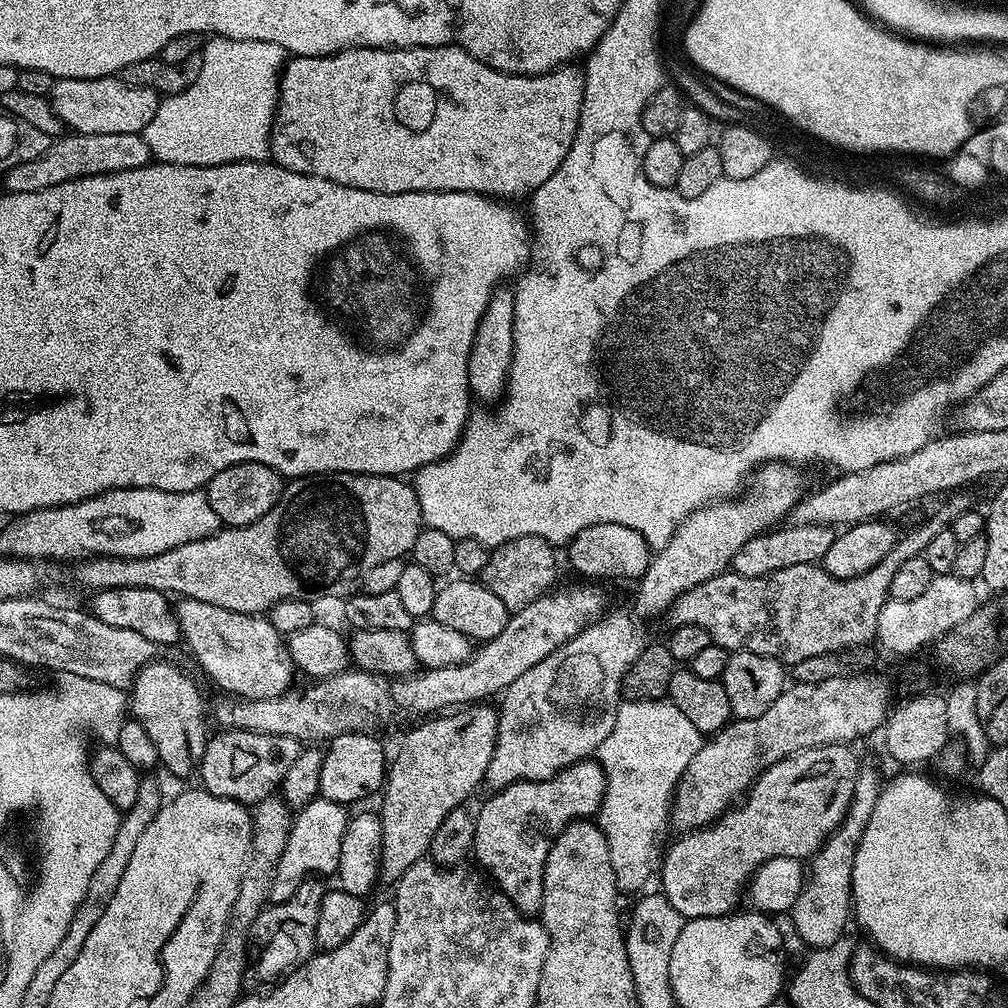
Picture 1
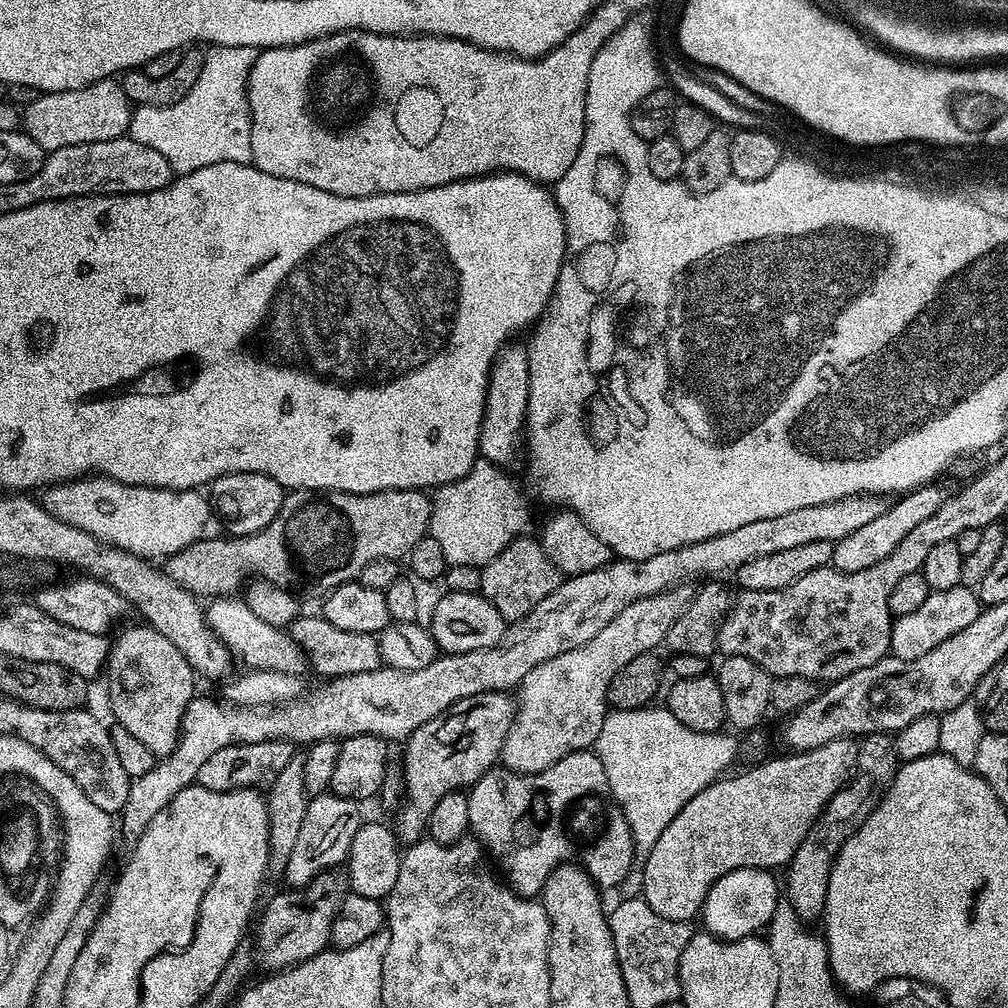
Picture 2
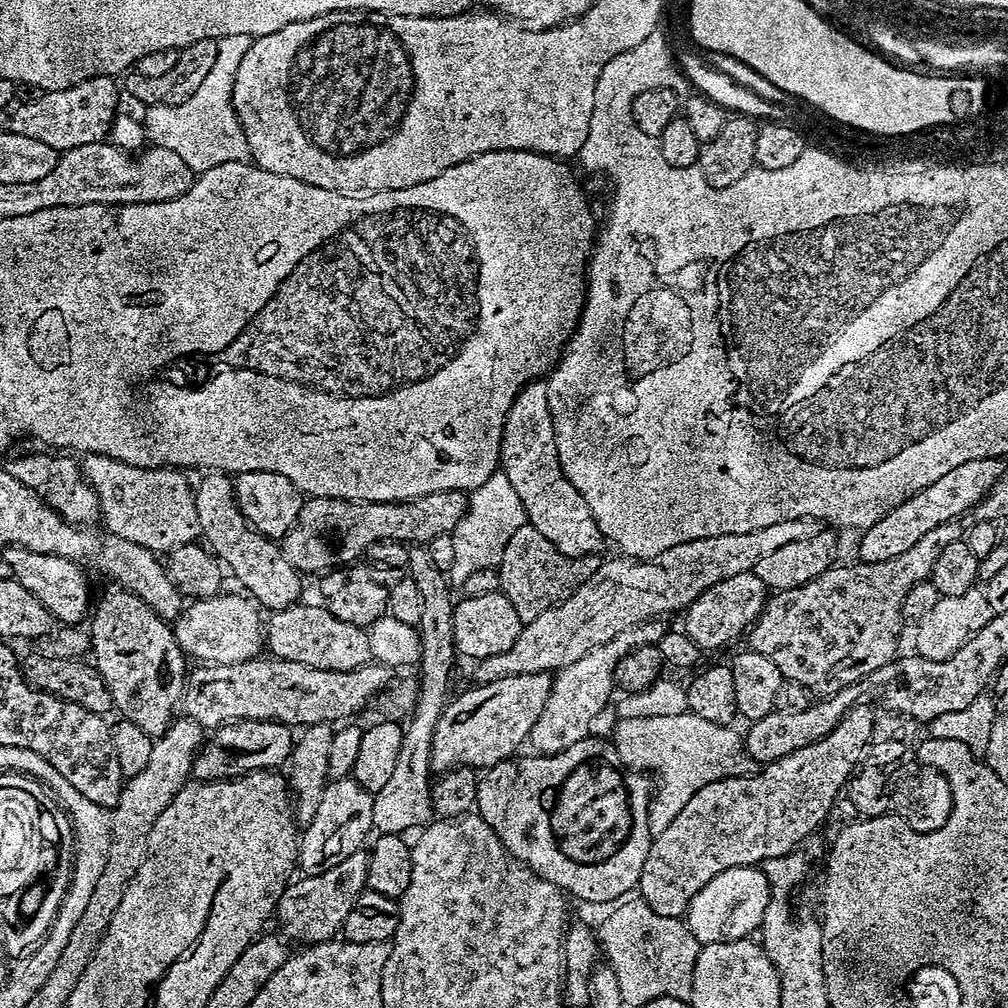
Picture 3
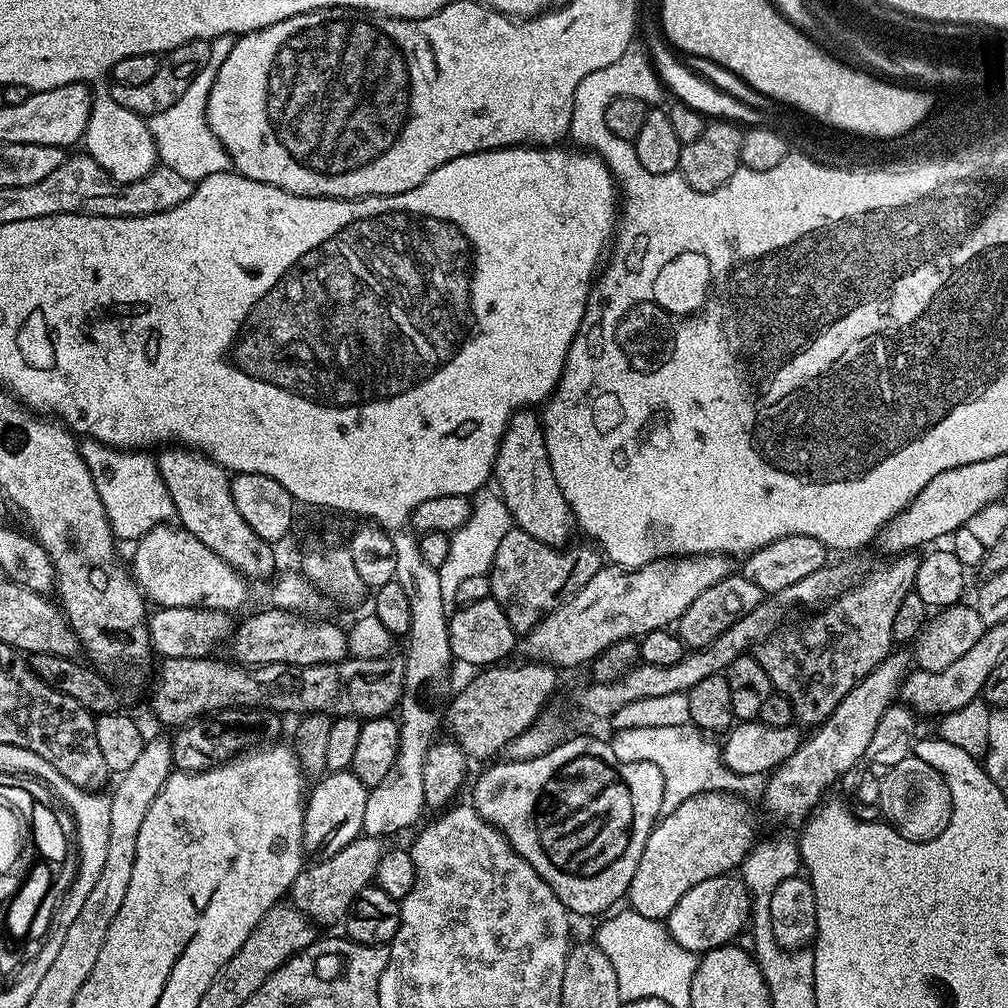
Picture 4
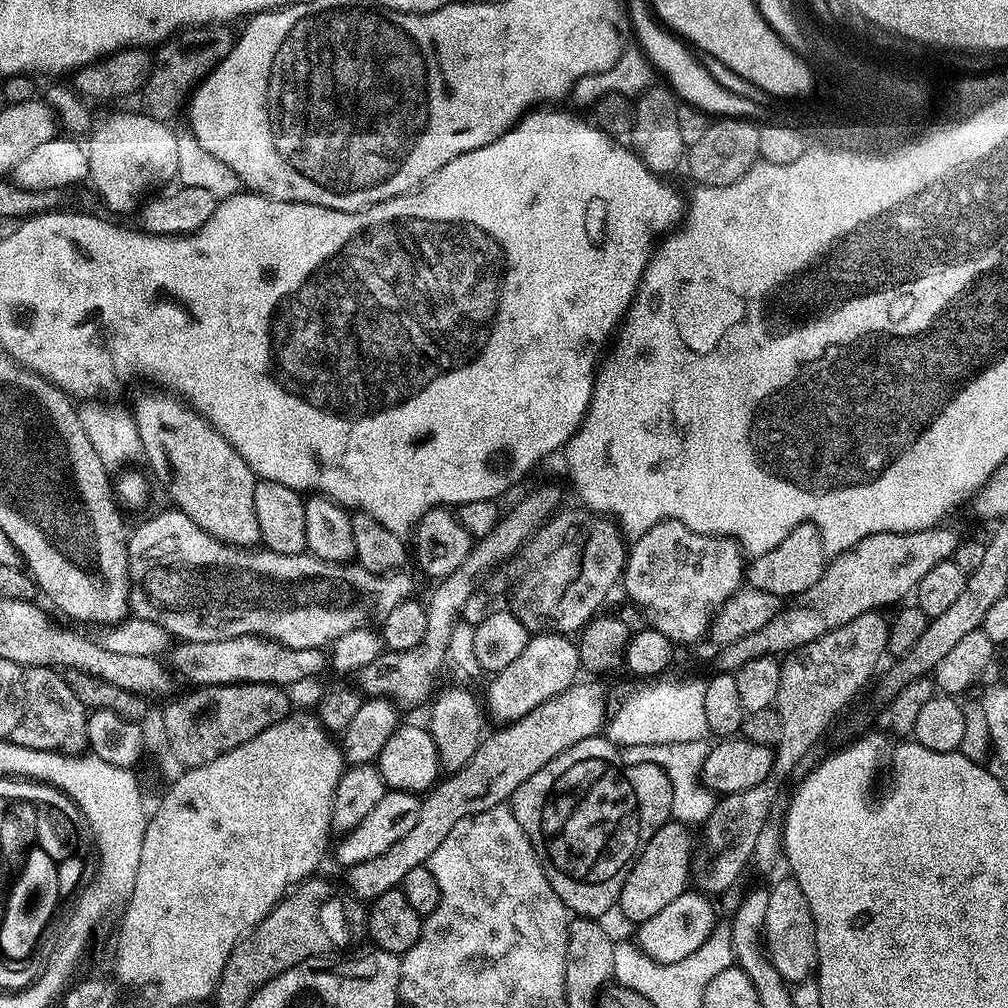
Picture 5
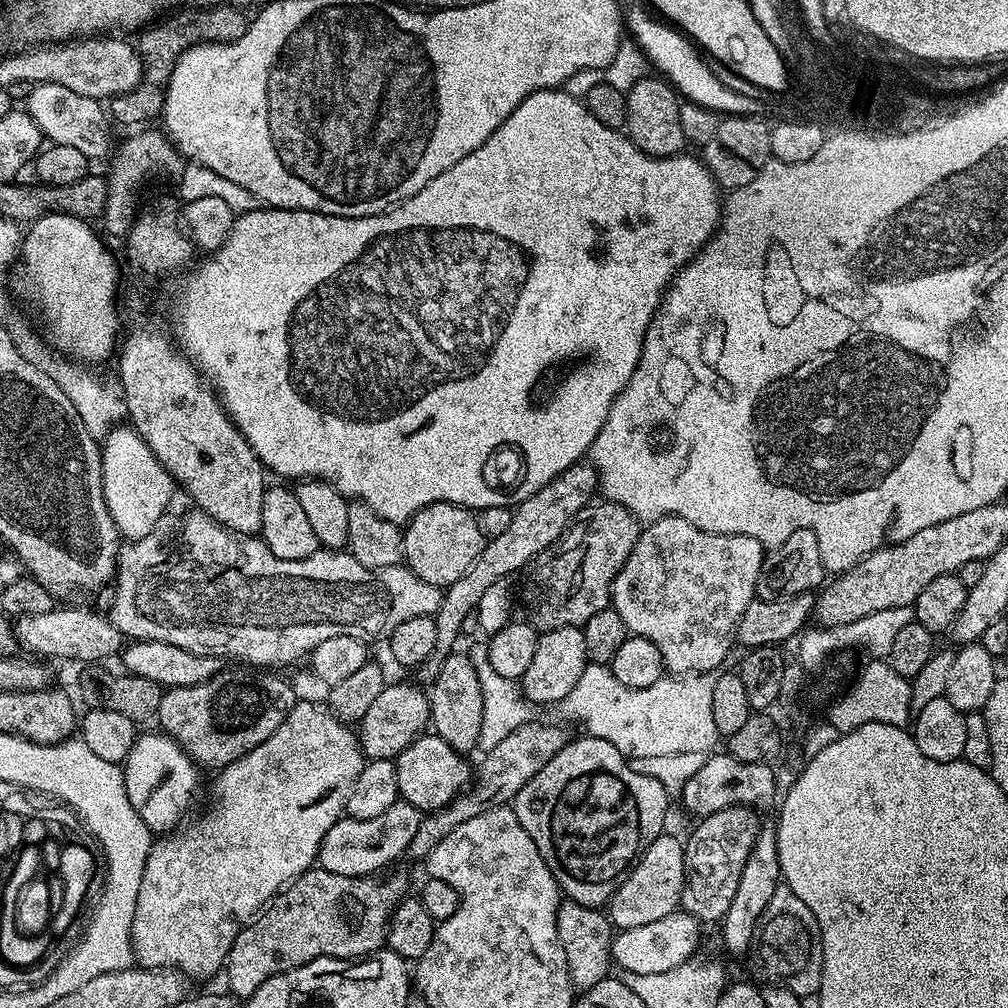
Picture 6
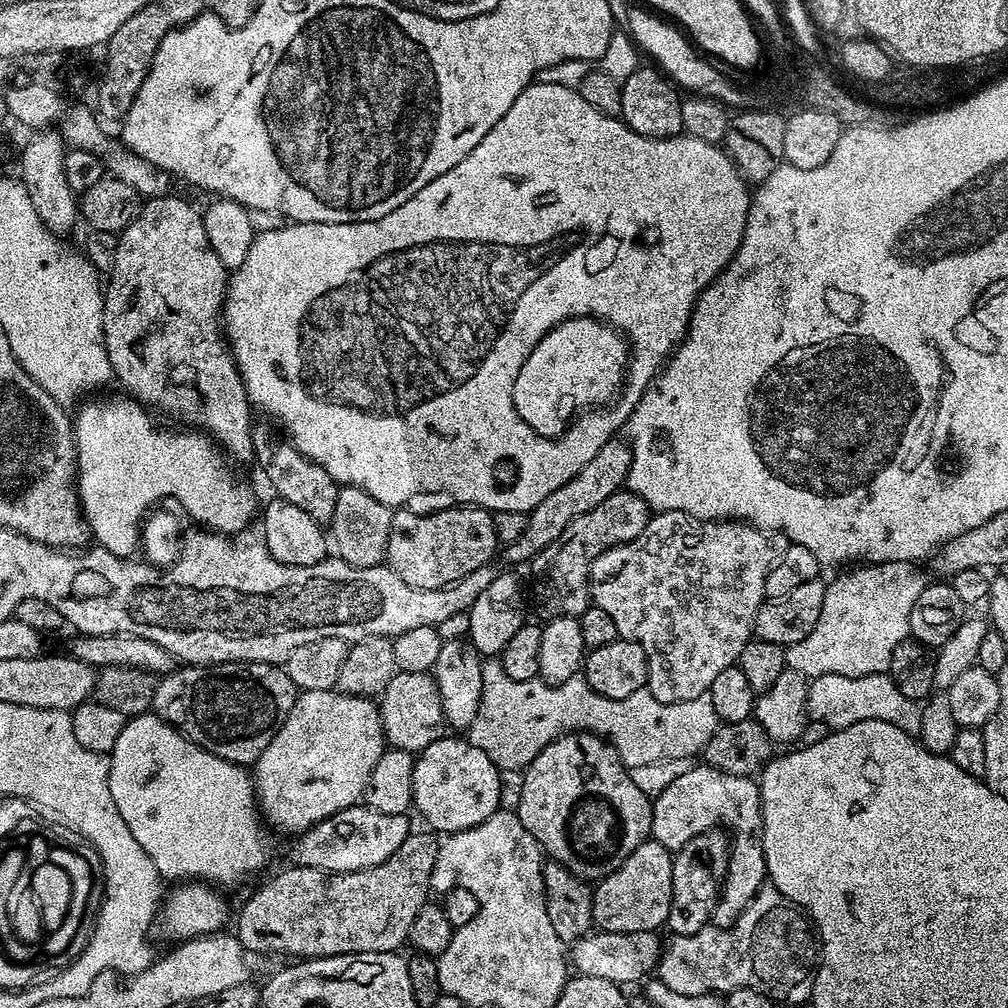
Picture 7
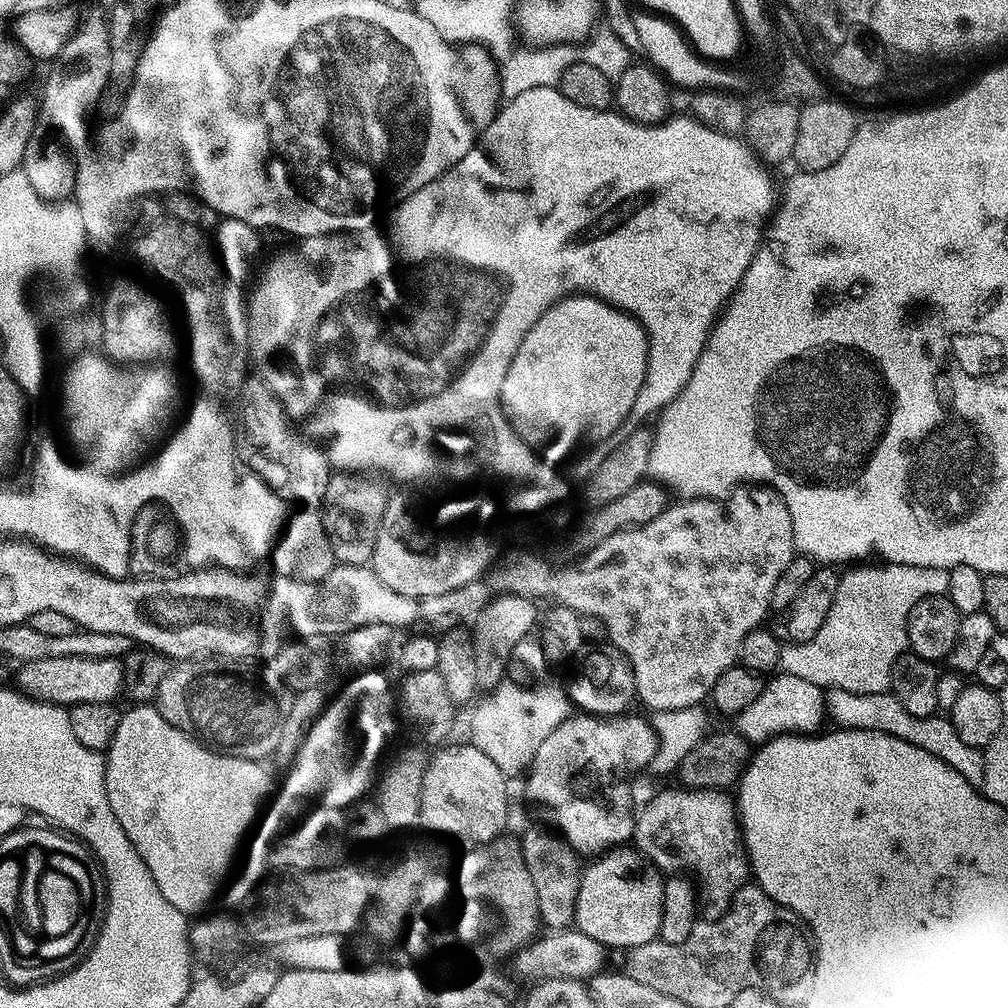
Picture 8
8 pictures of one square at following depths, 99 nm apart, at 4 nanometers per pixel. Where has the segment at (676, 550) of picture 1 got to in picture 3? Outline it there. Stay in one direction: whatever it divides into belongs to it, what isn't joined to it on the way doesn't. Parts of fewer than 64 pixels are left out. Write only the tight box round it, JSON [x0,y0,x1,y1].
[526,618,666,758]

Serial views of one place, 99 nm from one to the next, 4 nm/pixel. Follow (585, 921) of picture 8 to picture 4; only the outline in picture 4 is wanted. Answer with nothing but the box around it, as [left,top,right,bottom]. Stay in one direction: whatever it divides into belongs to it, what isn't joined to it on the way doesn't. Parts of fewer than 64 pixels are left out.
[626,791,758,921]

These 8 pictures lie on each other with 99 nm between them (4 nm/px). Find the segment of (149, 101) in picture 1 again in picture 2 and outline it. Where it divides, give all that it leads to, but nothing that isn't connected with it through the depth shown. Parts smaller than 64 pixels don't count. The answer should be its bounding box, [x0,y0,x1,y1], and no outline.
[22,78,134,150]

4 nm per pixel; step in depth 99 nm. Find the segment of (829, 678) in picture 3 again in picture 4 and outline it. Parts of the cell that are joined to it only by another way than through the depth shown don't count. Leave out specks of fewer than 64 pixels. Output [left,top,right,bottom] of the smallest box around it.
[755,554,920,725]

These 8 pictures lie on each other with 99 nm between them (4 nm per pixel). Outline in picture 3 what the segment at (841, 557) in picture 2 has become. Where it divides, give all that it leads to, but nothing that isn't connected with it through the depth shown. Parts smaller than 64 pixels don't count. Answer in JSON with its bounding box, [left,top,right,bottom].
[859,458,1002,563]

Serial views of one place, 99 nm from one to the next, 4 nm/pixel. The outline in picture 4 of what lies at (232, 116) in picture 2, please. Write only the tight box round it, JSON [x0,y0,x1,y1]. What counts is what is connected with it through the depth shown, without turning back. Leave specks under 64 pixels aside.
[150,67,233,182]

